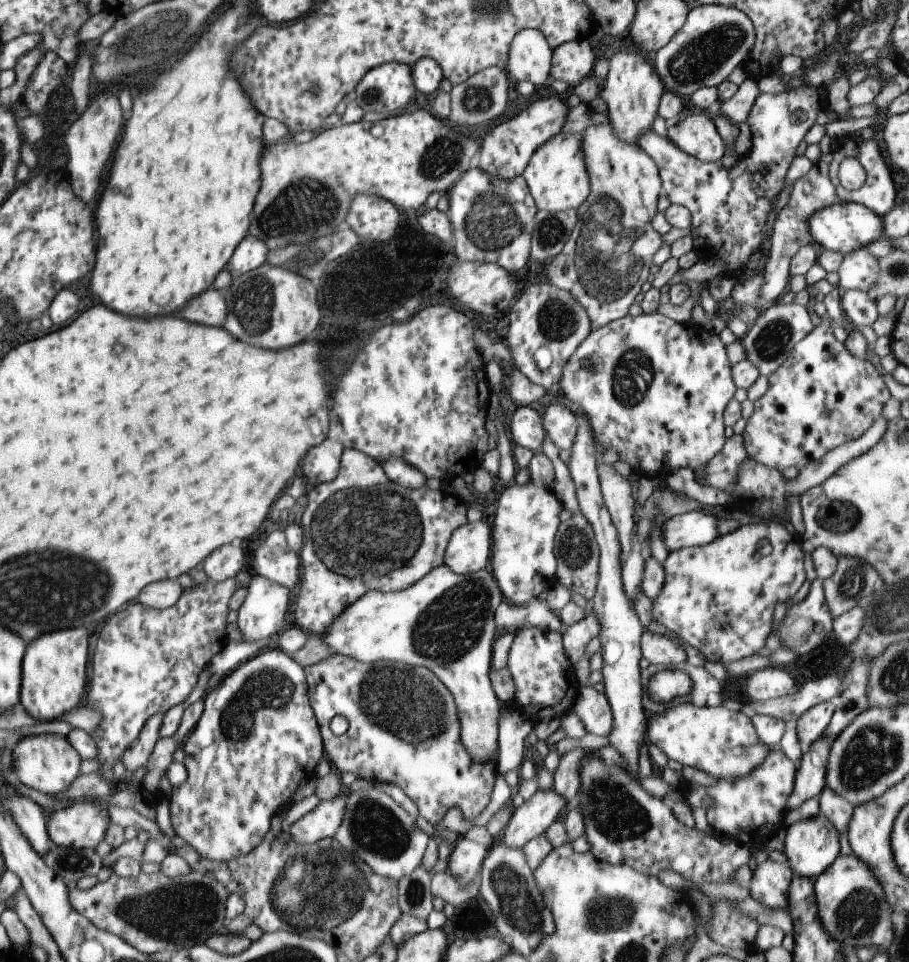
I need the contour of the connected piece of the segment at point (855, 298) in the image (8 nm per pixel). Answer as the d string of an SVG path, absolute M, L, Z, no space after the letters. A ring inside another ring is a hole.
M857 289L842 291L841 306L846 320L854 327L872 327L879 315L876 307L876 299L872 294Z

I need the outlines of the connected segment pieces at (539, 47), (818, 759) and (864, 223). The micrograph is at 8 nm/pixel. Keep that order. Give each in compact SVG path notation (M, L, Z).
M520 30L510 42L508 76L514 84L528 80L536 87L548 85L553 50L541 30Z
M823 736L811 745L810 751L803 754L797 768L793 792L787 803L787 810L799 808L804 802L819 797L825 784L826 764L828 763L831 742Z
M838 201L828 207L818 210L808 220L808 227L812 239L822 248L837 251L843 256L850 252L864 248L883 236L882 217L878 217L868 208L855 203L842 203Z

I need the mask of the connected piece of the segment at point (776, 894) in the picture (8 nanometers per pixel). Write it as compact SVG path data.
M767 859L758 863L752 876L751 898L768 909L786 909L793 872L787 864Z

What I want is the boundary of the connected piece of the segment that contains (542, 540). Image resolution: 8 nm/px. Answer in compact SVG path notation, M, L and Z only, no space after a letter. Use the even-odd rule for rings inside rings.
M534 483L510 485L498 498L491 523L493 552L488 568L510 605L528 605L558 582L554 544L562 509L552 489Z

